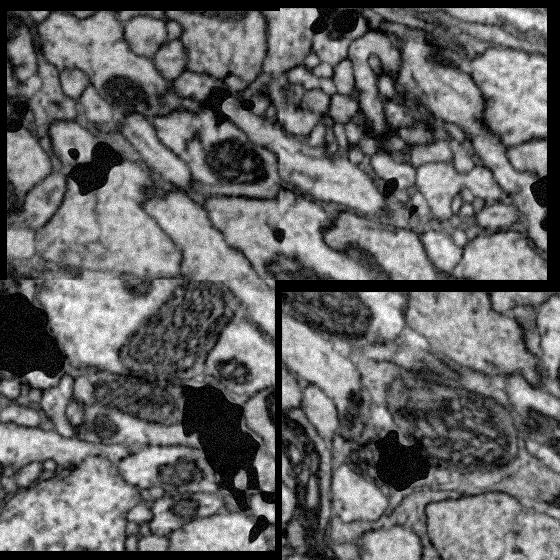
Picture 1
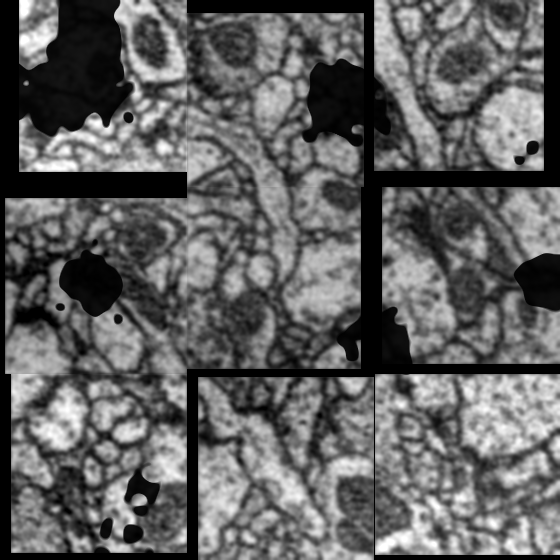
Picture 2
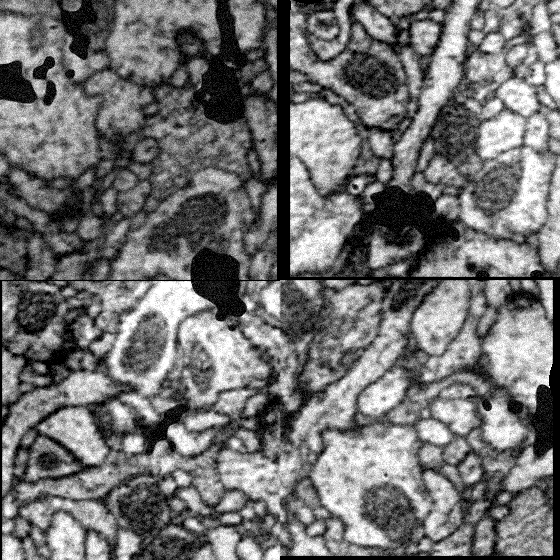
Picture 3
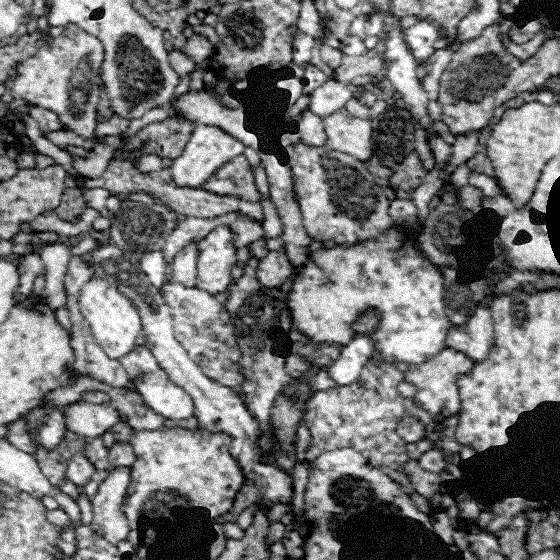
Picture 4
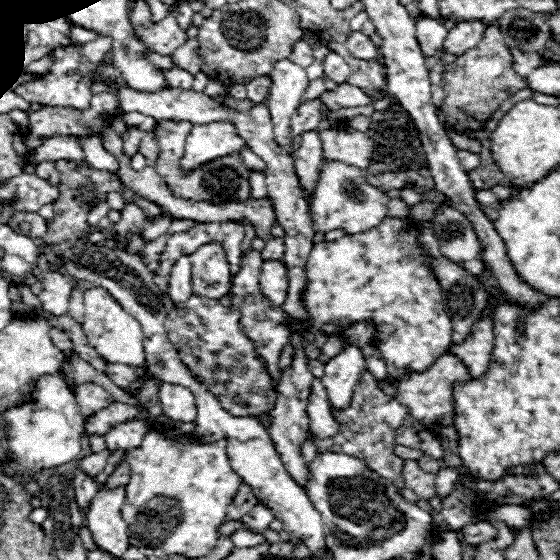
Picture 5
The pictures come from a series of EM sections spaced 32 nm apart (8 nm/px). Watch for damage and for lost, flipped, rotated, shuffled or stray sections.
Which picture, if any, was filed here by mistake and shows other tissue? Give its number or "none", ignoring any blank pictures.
1

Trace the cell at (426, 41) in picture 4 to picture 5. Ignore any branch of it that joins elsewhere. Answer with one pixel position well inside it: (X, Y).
(431, 33)

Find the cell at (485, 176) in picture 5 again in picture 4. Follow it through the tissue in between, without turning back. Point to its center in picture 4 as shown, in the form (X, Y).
(481, 164)

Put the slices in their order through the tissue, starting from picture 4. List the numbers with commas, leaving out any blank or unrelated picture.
4, 3, 2, 5

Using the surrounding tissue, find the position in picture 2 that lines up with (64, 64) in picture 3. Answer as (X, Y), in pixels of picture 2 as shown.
(499, 335)

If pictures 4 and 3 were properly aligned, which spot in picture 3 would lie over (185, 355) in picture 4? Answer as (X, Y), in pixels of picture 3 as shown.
(366, 350)

